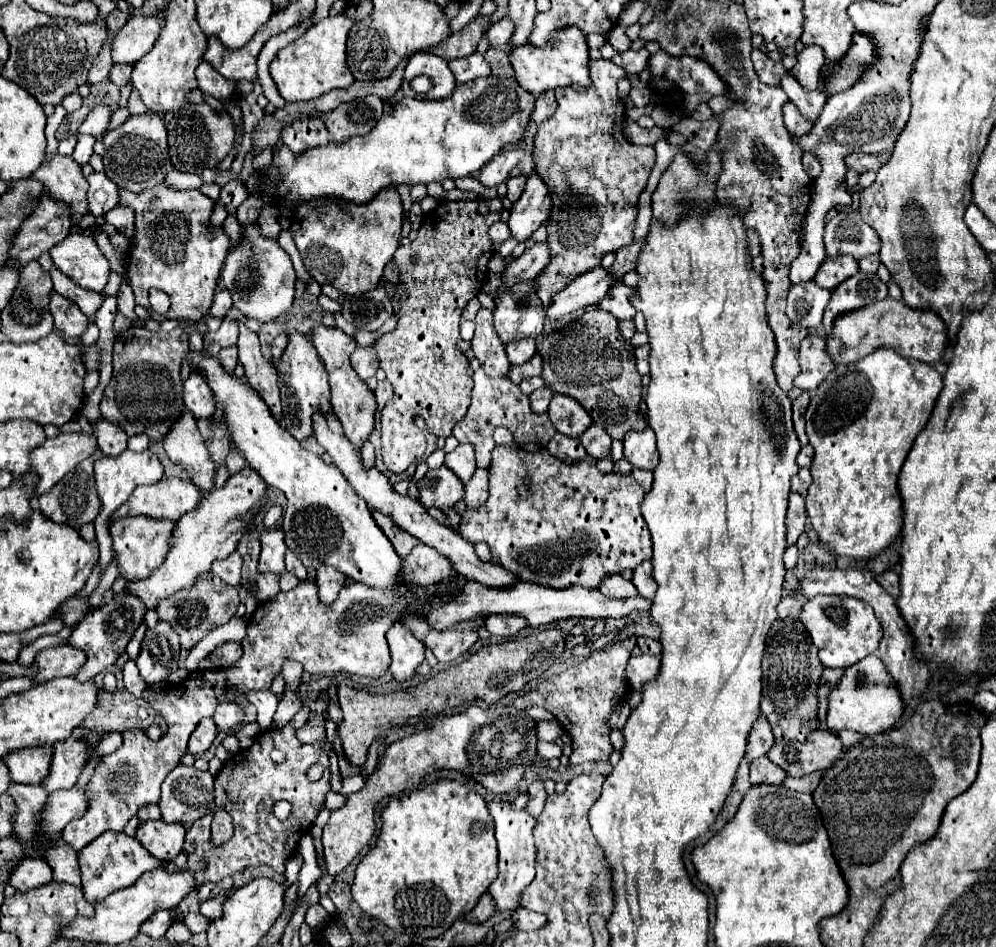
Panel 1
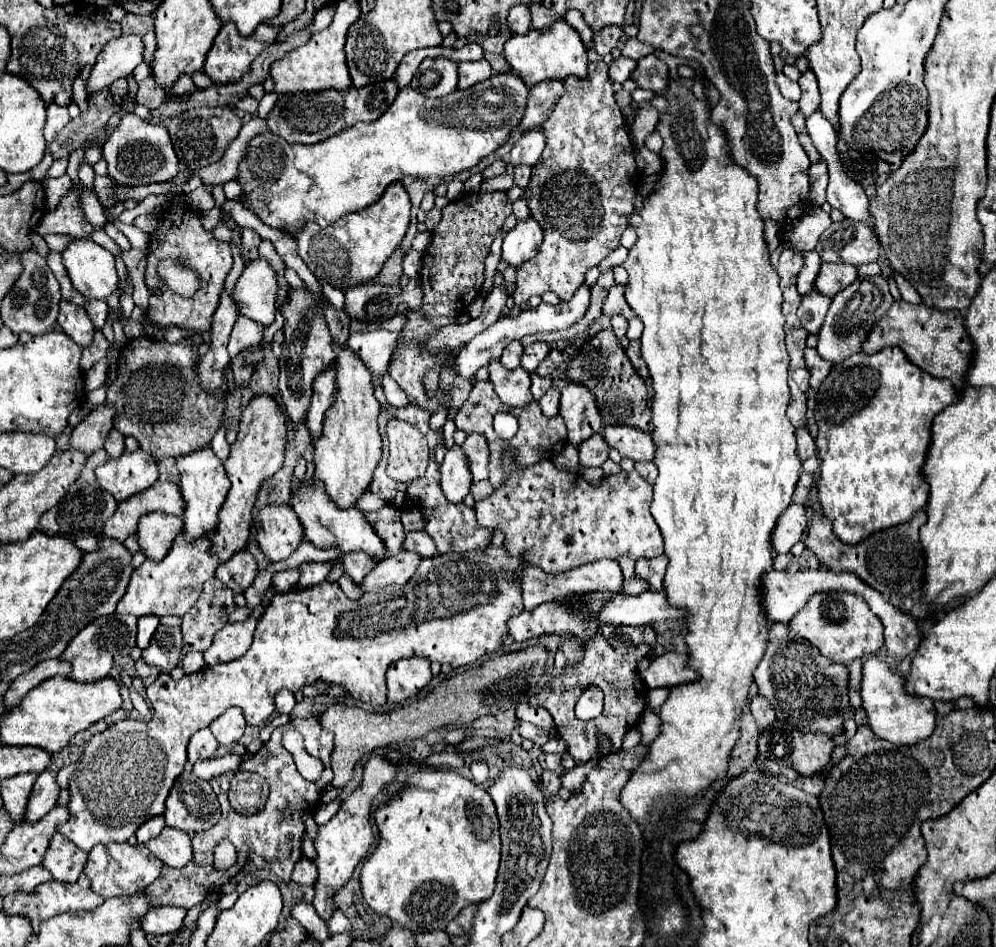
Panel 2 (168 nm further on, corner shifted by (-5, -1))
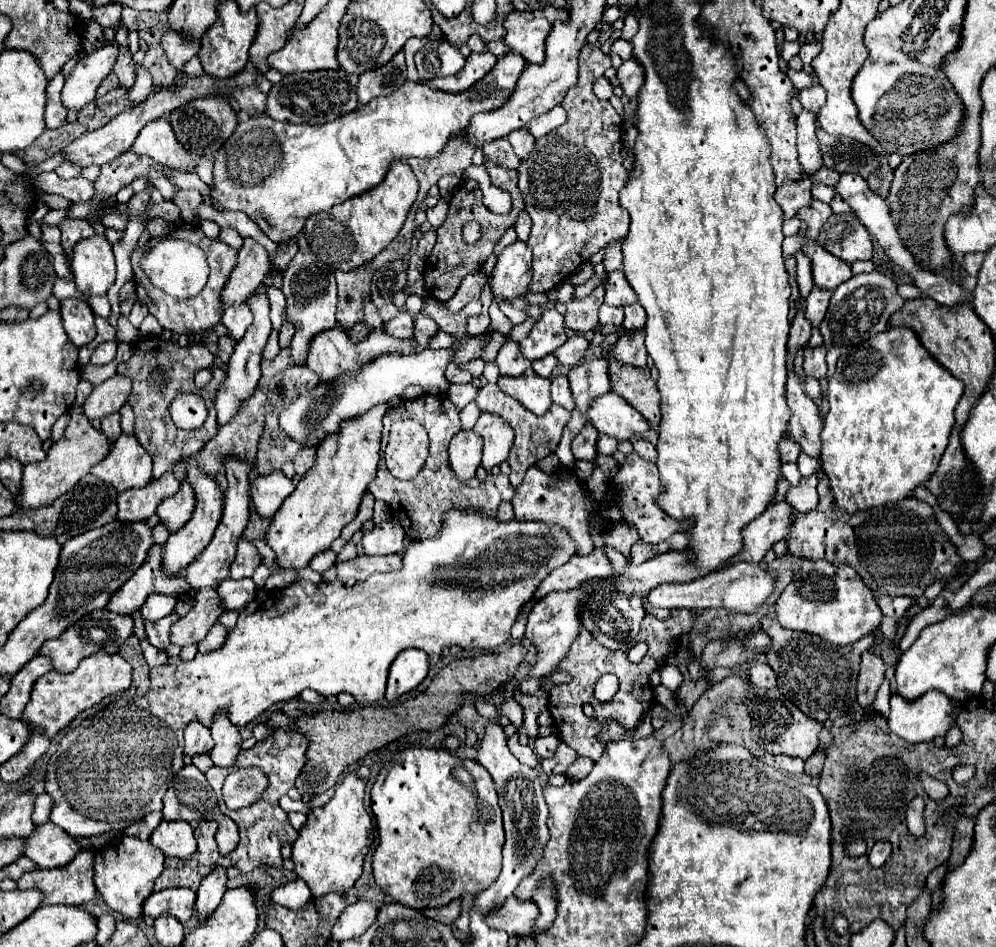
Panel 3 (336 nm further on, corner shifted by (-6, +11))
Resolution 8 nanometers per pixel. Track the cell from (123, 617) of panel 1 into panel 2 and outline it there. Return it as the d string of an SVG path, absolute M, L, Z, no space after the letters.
M109 614L87 624L61 654L61 660L71 664L69 678L77 682L101 680L101 676L109 674L117 656L127 656L135 648L135 636L137 636L137 616Z

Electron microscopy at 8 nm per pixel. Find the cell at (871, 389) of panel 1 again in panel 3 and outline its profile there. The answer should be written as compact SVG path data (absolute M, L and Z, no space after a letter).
M904 326L888 328L882 334L872 336L870 340L866 340L866 342L850 348L846 354L842 354L838 364L836 364L834 376L828 380L826 400L828 400L830 410L824 418L824 428L822 428L822 434L820 434L820 438L822 438L822 454L820 454L822 472L830 480L830 490L836 498L836 504L842 510L846 510L848 514L856 514L856 512L862 512L862 510L868 510L868 508L874 508L874 506L880 506L880 504L900 502L900 500L912 496L914 488L922 486L932 476L932 472L936 472L936 468L938 468L938 460L940 460L940 456L942 456L942 452L948 444L948 436L950 436L950 430L954 426L954 408L956 408L962 392L964 392L964 384L958 378L954 378L950 372L946 372L946 368L938 366L938 362L932 360L932 356L924 350L918 336L910 328L904 328Z

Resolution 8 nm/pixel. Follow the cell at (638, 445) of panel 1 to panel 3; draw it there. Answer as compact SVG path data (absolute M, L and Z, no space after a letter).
M614 392L598 398L594 406L588 410L590 422L596 426L600 434L608 434L618 442L630 440L634 434L644 434L650 430L650 424L630 408L630 404L622 404Z

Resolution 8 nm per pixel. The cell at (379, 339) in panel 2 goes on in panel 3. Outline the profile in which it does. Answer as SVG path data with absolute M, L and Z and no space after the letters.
M398 314L396 318L384 322L382 332L390 334L390 336L396 336L396 338L412 336L414 334L414 320L412 320L410 314Z

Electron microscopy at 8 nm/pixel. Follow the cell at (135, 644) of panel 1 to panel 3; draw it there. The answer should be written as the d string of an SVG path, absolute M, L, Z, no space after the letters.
M154 594L154 596L148 596L148 600L140 608L140 614L142 614L144 622L154 622L154 620L164 618L166 614L170 614L174 610L174 606L176 606L176 598L174 596Z

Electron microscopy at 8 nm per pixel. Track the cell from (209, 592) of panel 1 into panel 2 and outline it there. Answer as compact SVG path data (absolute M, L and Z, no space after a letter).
M217 578L207 580L197 604L183 616L183 648L187 652L205 652L215 632L225 626L227 614L233 610L233 590L225 588Z

